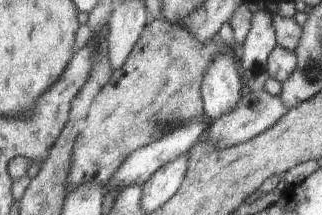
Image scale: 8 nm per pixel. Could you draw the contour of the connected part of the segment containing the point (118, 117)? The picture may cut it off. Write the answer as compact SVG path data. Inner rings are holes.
M159 17L146 24L126 63L112 72L86 115L86 127L73 145L65 190L74 191L82 184L106 187L132 152L191 119L206 118L201 81L214 56L226 47L218 37L208 43L197 42L178 23Z

